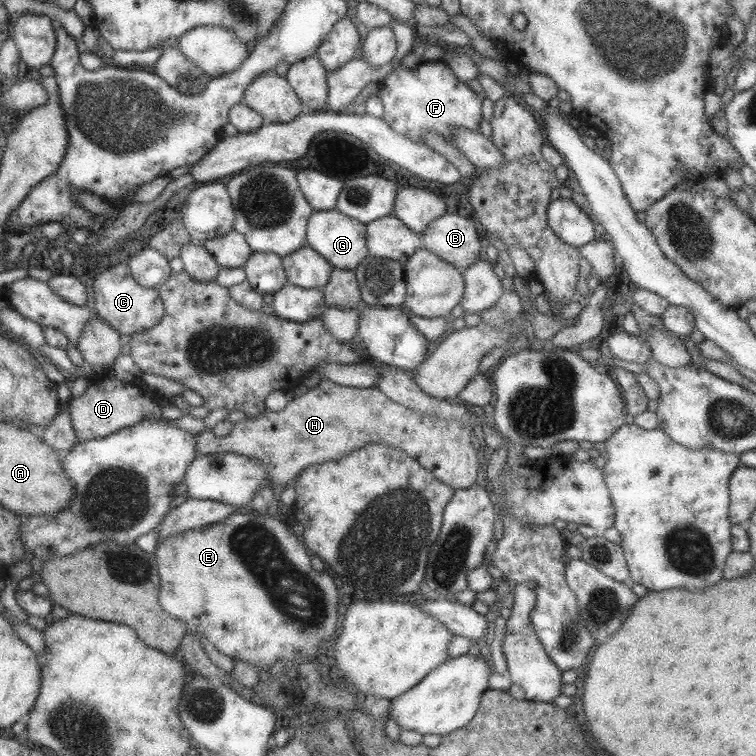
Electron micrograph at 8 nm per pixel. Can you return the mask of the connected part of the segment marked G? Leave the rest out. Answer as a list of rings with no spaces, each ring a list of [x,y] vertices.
[[[337,209],[312,211],[306,224],[306,244],[333,268],[353,270],[367,255],[366,224],[341,214]]]

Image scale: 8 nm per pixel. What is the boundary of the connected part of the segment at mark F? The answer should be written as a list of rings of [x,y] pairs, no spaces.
[[[441,60],[423,61],[409,69],[399,66],[377,84],[377,96],[383,107],[382,119],[385,124],[412,141],[424,144],[422,134],[425,131],[433,131],[454,146],[450,139],[453,129],[463,127],[479,131],[478,124],[482,118],[481,102],[484,96],[467,88],[464,82],[459,82]]]

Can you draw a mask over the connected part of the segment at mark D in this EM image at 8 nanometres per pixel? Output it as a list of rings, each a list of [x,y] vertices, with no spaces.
[[[116,377],[105,381],[90,379],[88,387],[81,395],[68,401],[69,422],[77,441],[106,437],[119,429],[146,420],[149,415],[159,416],[158,404],[161,398],[153,392],[141,394],[131,384],[125,384]]]

